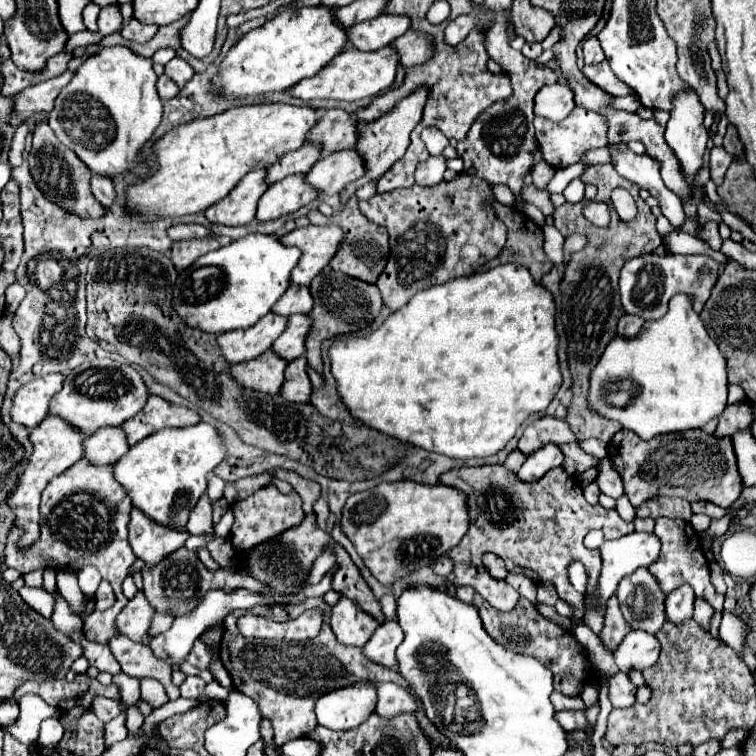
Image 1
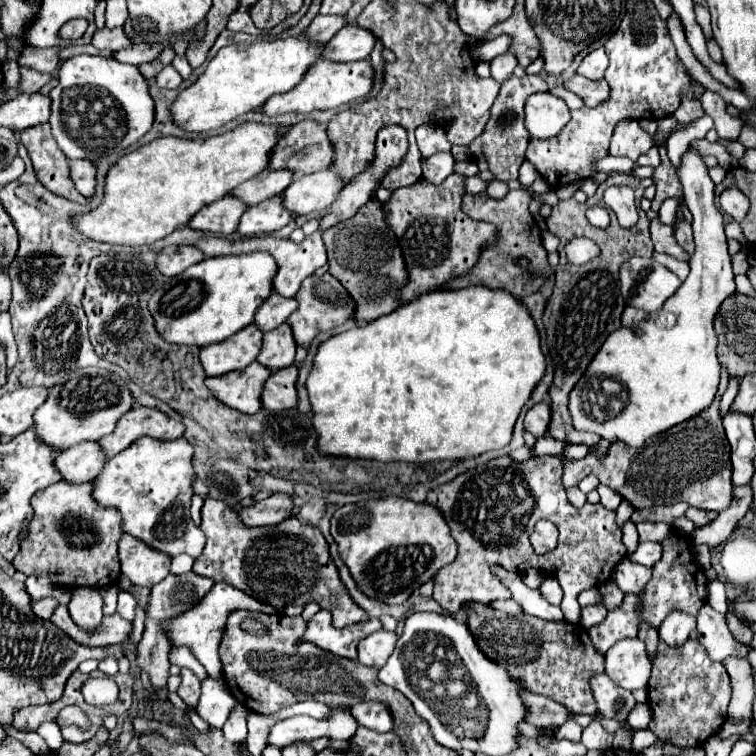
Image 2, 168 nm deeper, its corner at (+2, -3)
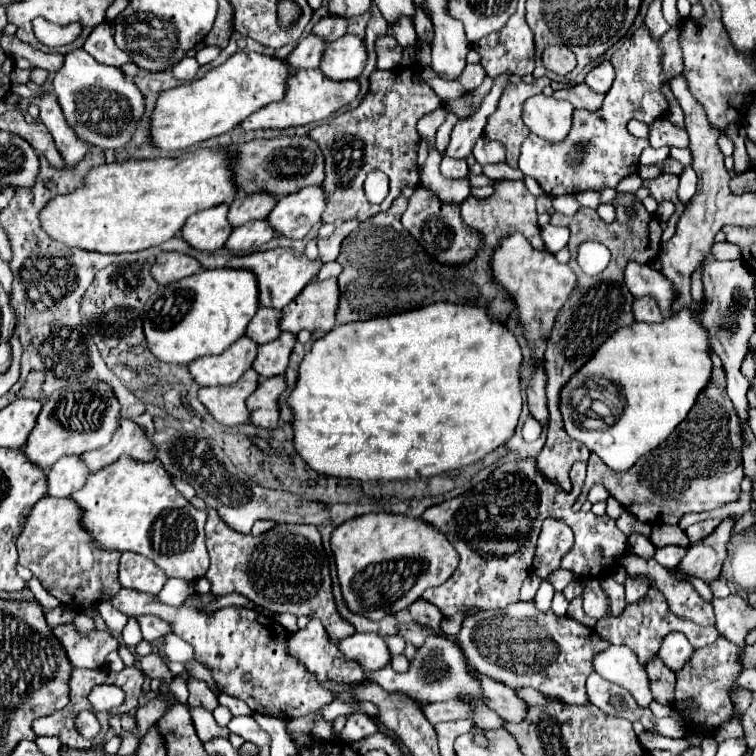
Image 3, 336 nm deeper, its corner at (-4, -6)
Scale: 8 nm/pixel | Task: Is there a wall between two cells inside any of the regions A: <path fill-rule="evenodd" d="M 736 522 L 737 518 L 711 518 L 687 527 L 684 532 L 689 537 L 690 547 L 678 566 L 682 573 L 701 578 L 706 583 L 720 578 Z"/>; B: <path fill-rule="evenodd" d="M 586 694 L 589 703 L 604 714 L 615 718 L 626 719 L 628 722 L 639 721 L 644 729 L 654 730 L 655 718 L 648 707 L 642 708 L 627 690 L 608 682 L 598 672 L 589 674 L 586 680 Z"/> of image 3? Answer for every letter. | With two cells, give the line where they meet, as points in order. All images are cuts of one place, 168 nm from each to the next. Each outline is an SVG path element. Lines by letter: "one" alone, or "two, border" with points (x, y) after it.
A: two, border (722, 519), (699, 541), (690, 543)
B: one

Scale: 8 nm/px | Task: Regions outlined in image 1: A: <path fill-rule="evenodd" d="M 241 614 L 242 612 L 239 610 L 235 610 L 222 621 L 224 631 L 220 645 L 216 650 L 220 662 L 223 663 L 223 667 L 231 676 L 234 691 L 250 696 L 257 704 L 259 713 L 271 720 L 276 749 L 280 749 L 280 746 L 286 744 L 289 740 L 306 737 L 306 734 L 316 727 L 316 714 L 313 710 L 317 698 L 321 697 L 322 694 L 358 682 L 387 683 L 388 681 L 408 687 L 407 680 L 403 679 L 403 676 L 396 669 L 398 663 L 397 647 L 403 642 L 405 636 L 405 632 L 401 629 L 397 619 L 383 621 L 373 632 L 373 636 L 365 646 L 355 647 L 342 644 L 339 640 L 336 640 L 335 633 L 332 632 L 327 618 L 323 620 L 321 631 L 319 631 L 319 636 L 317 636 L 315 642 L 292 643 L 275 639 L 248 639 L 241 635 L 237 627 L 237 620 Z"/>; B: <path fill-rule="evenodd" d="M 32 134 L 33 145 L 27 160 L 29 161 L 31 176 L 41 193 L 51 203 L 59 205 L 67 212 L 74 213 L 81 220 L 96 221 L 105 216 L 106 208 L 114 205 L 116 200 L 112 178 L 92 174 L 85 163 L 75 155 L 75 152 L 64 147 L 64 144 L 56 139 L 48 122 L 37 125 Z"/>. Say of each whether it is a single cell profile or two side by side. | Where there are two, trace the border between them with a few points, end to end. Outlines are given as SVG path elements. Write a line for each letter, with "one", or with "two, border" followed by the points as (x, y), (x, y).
A: two, border (362, 647), (362, 652), (369, 659), (395, 669)
B: two, border (92, 174), (89, 180), (90, 192), (105, 208)

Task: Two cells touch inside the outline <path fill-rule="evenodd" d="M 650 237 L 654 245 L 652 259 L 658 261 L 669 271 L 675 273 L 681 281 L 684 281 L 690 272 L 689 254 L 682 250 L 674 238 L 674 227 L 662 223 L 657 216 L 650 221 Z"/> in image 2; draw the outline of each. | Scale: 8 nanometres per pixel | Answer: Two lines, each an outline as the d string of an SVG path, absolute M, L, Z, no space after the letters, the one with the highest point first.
M658 216L650 221L650 237L654 245L654 252L672 255L679 261L690 260L689 254L676 243L674 227L662 223Z
M654 252L652 259L655 259L655 261L658 261L664 267L667 267L669 271L675 273L681 281L684 281L689 275L690 265L688 261L679 261L678 259L675 259L675 257L672 257L672 255L657 252Z

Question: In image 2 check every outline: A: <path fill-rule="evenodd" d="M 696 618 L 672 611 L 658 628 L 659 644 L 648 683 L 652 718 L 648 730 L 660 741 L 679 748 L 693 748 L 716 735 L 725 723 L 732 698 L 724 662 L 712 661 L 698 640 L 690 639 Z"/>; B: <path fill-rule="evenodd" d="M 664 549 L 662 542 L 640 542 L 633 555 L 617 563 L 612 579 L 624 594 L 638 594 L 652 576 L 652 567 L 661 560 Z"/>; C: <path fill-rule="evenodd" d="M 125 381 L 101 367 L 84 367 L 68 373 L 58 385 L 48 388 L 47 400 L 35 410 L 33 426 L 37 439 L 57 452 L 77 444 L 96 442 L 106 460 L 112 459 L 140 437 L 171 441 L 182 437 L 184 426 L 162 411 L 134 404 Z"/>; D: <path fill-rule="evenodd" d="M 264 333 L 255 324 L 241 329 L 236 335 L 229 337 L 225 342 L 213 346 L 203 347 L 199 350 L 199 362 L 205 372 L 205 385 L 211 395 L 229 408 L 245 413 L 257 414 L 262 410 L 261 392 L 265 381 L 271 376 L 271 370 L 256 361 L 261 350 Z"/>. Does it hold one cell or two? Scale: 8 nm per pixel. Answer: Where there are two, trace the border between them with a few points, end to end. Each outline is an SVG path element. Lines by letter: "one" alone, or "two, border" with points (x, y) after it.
A: two, border (689, 639), (674, 647), (668, 646), (662, 640), (660, 641)
B: two, border (629, 556), (633, 562), (651, 568)
C: two, border (134, 404), (116, 421), (113, 430), (96, 442)
D: two, border (255, 361), (241, 369), (230, 370), (218, 376), (206, 377)

